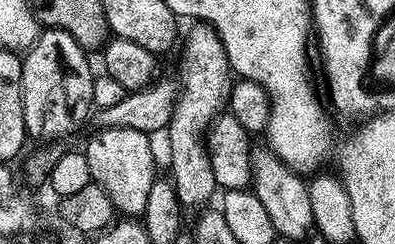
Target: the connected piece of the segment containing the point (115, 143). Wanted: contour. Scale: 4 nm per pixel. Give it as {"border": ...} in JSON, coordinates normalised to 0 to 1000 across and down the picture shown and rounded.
{"border":[[[291,512],[266,516],[266,537],[253,537],[218,598],[218,631],[228,660],[228,709],[233,713],[233,746],[243,750],[258,775],[268,775],[268,807],[278,807],[286,852],[296,869],[304,865],[314,889],[354,889],[362,885],[370,857],[370,824],[380,795],[382,762],[400,738],[395,709],[395,652],[385,639],[385,570],[370,545],[359,545],[349,529],[329,529],[327,520],[299,520]]]}

